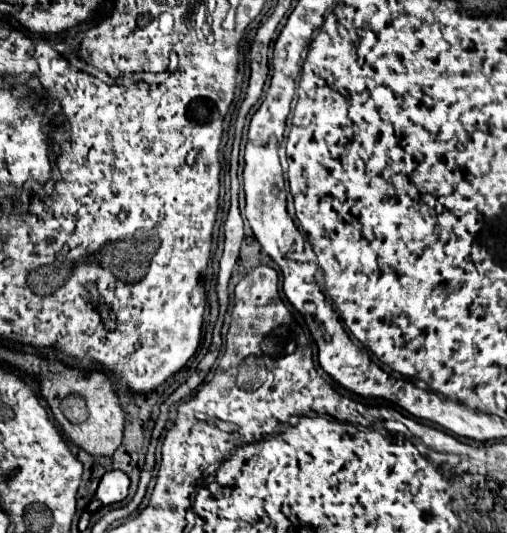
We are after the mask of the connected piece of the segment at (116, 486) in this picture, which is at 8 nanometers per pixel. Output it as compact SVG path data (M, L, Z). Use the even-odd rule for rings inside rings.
M120 470L106 472L96 490L96 500L100 500L106 506L122 502L128 496L128 486L130 486L130 480L124 472L120 472Z

